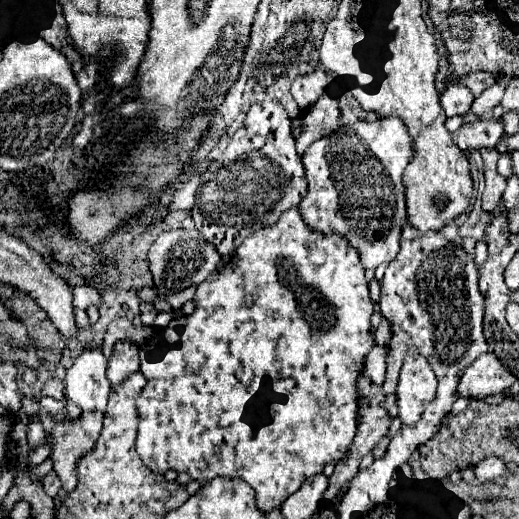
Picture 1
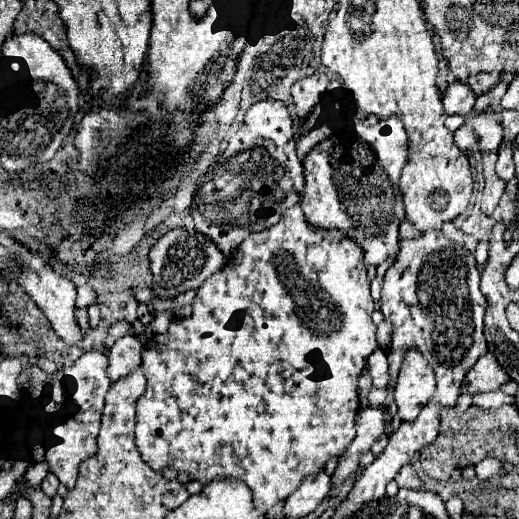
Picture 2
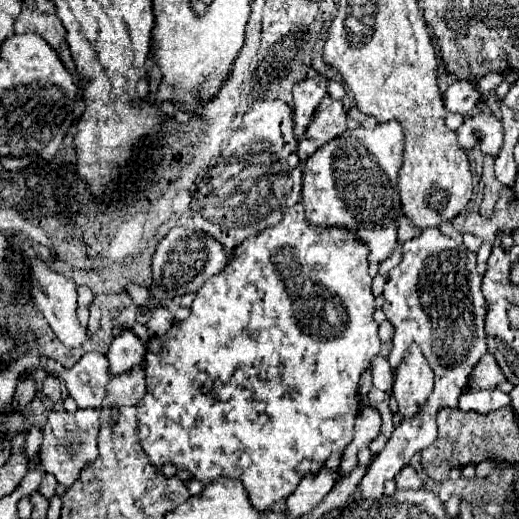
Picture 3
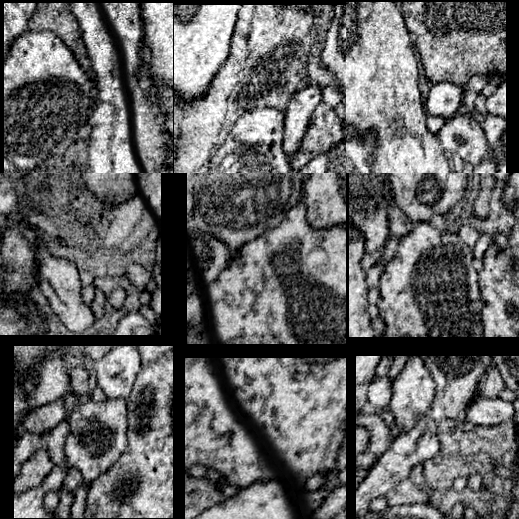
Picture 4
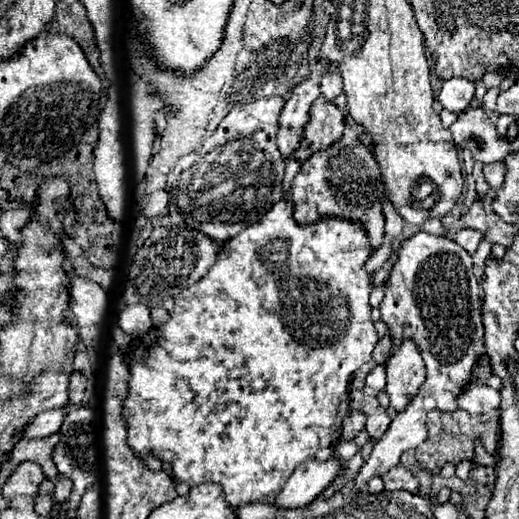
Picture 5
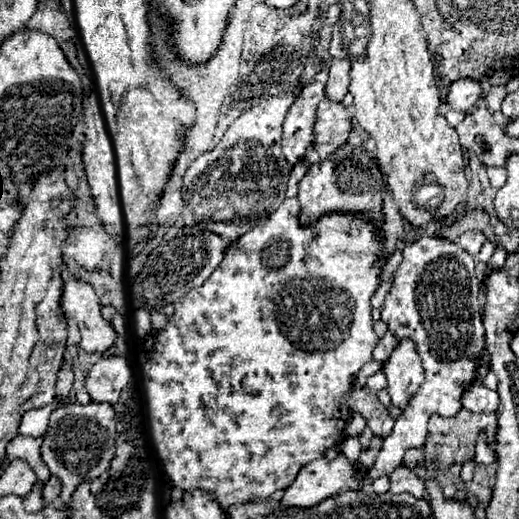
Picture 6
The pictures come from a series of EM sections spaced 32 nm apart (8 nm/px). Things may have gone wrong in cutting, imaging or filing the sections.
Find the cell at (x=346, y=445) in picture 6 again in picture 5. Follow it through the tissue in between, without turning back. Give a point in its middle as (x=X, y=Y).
(x=346, y=449)

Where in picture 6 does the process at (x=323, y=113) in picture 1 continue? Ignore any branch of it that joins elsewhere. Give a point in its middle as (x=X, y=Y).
(x=334, y=125)

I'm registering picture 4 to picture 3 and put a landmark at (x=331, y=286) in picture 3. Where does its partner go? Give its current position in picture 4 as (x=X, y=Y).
(x=331, y=289)

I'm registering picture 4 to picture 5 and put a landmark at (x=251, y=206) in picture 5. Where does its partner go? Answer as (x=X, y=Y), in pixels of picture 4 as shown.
(x=269, y=209)

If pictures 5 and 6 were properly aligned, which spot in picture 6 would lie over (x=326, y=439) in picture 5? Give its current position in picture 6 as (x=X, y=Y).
(x=332, y=440)

